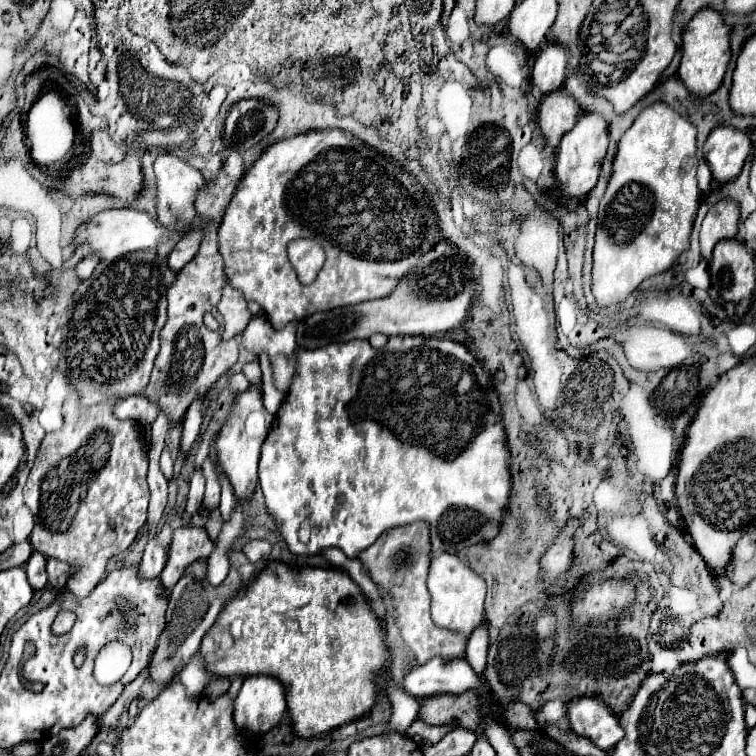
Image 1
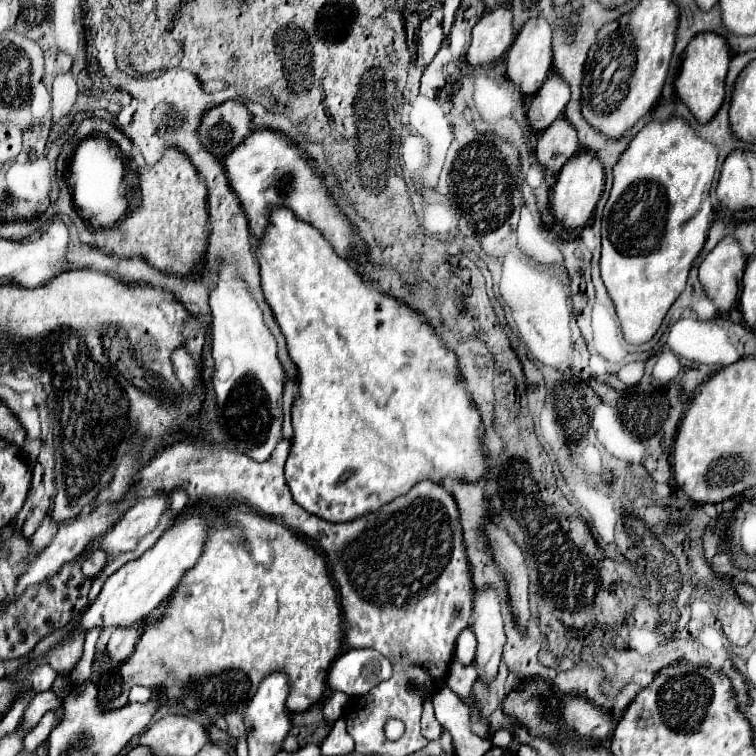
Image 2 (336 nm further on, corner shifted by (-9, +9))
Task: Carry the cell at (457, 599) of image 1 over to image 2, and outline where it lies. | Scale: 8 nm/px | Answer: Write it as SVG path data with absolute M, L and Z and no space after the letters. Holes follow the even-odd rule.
M487 588L485 592L475 594L473 602L473 632L477 636L477 652L475 652L475 666L479 680L489 684L497 678L501 652L503 652L503 618L501 618L501 606L499 596L495 590Z

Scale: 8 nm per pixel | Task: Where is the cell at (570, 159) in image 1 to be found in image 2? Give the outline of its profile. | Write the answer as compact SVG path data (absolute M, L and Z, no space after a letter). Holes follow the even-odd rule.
M579 152L575 158L571 158L559 172L557 184L551 190L551 210L553 210L553 216L557 218L557 222L563 228L585 226L601 198L603 186L605 186L605 174L603 174L603 166L599 166L597 158L591 158L591 154L583 154L583 152Z

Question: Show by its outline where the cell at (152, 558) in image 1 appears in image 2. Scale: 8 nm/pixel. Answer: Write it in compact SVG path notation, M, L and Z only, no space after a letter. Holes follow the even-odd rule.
M131 626L131 628L123 628L123 630L115 630L107 642L107 656L115 662L125 662L127 656L131 656L137 640L139 640L139 634L137 634L137 626Z

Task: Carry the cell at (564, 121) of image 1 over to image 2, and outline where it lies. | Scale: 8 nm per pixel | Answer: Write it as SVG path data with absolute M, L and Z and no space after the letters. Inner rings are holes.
M559 116L547 128L547 132L541 134L535 148L539 164L553 174L561 172L561 168L567 164L567 158L573 158L577 152L579 152L577 134L563 116Z

